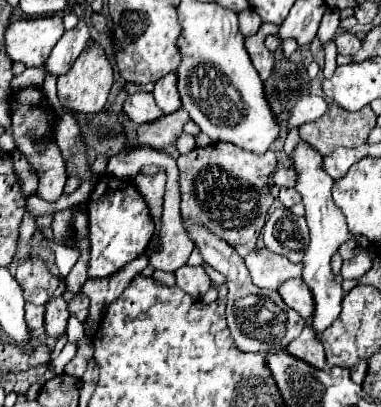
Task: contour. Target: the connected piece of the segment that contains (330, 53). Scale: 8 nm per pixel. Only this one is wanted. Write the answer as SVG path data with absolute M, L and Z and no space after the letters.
M333 40L330 42L327 42L323 45L324 51L325 51L325 64L323 69L323 75L325 78L330 78L336 68L336 56L338 55L336 45Z

